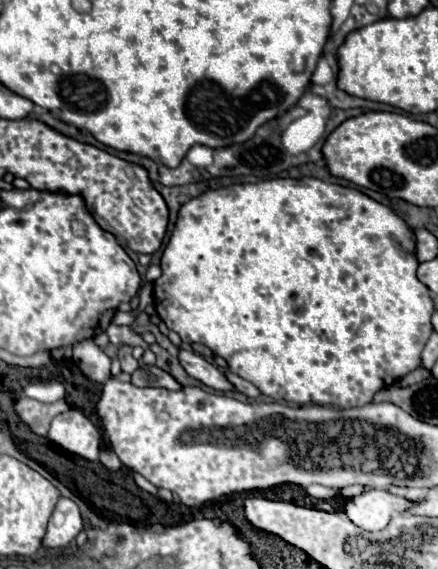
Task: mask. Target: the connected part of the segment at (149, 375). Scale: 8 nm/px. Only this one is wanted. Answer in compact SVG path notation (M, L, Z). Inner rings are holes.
M140 363L140 367L130 375L132 377L132 385L134 387L164 387L164 389L172 389L172 391L178 391L182 389L182 385L170 375L166 373L164 369L156 367L156 365L146 365L146 363Z

